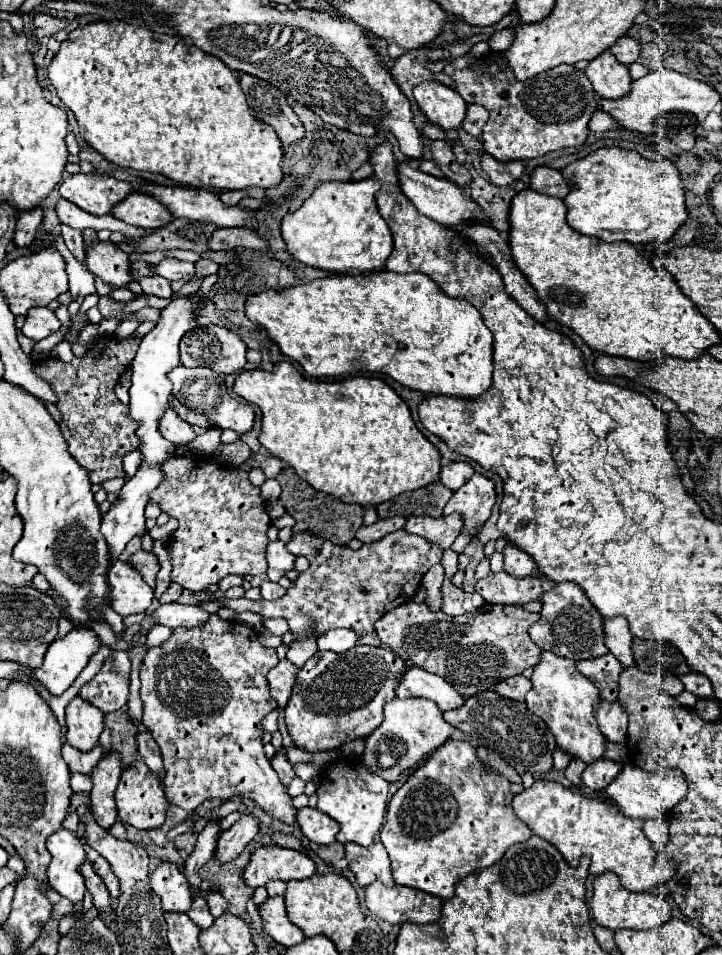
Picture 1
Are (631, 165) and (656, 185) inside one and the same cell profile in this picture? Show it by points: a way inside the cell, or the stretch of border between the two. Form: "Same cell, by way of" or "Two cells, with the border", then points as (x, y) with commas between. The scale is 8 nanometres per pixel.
Same cell, by way of (639, 182)

